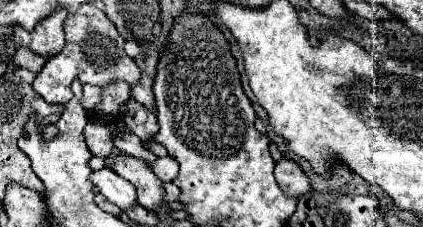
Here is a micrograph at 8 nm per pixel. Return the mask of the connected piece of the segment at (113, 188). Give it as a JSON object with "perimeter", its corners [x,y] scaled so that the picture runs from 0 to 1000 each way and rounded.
{"perimeter":[[[251,736],[236,753],[217,753],[213,797],[255,885],[274,894],[284,921],[303,921],[303,912],[322,903],[317,815],[303,806],[298,789],[279,780],[270,753],[260,753]]]}

